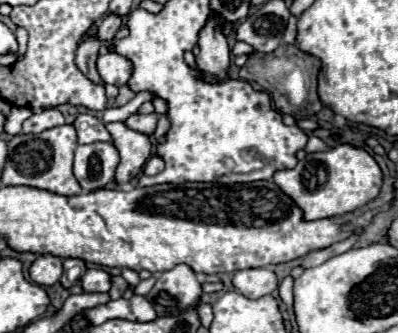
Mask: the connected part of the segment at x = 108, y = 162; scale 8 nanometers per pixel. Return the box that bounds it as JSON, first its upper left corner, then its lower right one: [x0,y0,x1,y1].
[73,142,119,192]

